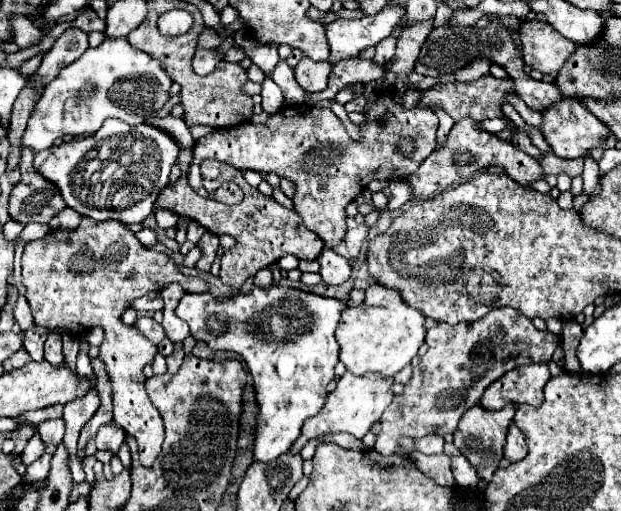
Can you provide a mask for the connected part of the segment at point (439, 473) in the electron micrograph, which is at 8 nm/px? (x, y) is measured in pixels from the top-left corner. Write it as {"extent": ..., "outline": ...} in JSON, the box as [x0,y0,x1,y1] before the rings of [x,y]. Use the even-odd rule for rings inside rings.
{"extent":[410,452,454,486],"outline":[[[414,452],[410,460],[416,464],[418,470],[426,472],[428,478],[432,478],[438,486],[454,486],[454,476],[450,470],[450,457],[446,454],[428,456],[422,452]]]}

